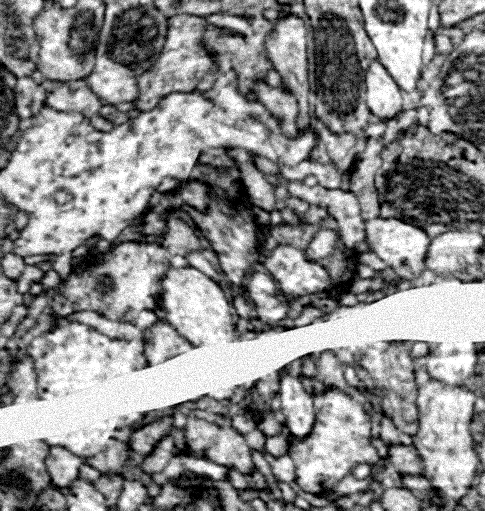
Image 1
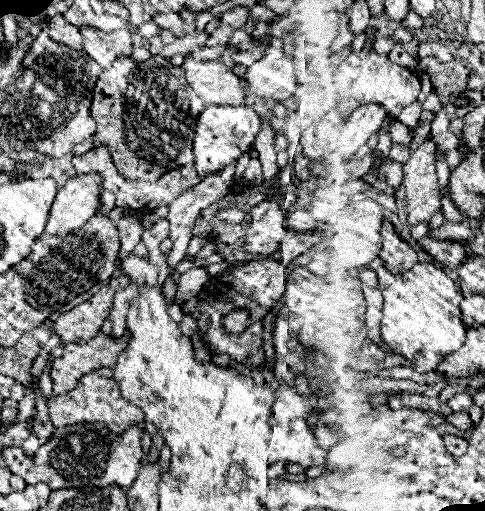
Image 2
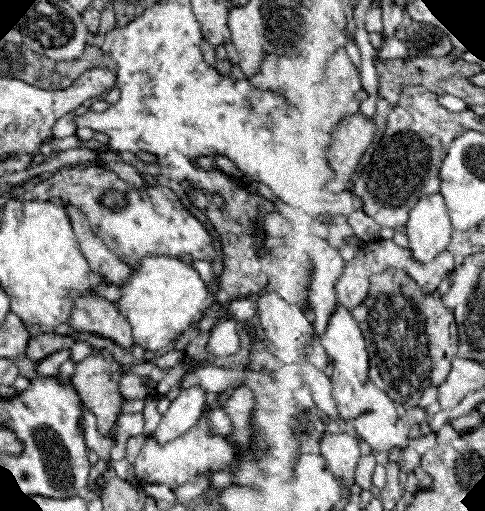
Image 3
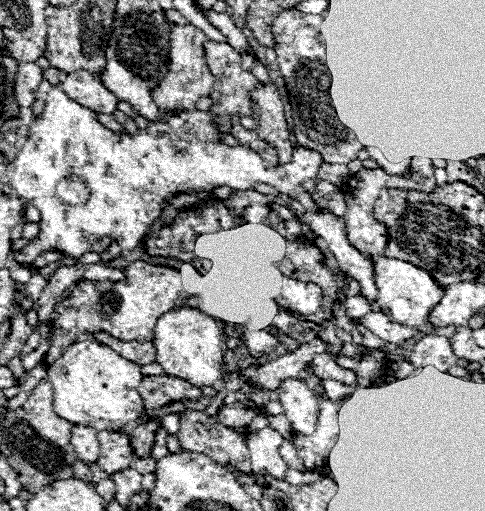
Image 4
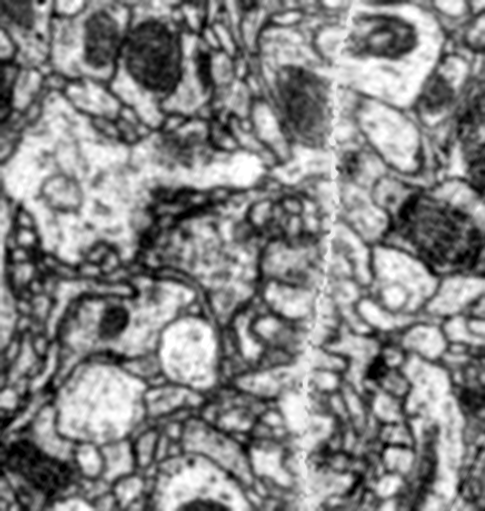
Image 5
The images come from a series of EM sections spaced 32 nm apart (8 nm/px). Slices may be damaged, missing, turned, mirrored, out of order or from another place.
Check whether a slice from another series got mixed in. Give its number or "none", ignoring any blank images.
none

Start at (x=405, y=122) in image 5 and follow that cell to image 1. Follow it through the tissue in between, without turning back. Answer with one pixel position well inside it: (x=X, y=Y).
(x=383, y=97)

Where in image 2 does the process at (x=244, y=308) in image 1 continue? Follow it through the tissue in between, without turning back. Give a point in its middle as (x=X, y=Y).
(x=256, y=283)

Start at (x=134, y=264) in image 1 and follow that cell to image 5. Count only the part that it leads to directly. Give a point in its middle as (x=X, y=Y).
(x=131, y=328)

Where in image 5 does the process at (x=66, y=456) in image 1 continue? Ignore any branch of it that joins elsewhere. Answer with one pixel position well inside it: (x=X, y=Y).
(x=91, y=461)

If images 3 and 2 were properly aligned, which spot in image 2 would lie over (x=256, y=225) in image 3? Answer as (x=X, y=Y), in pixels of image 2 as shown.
(x=212, y=289)

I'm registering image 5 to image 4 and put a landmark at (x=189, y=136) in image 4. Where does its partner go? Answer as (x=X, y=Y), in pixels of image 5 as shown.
(x=191, y=143)

